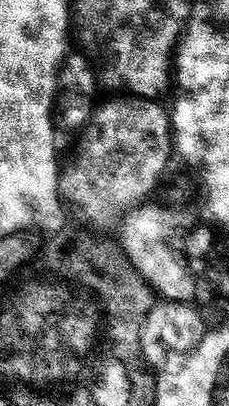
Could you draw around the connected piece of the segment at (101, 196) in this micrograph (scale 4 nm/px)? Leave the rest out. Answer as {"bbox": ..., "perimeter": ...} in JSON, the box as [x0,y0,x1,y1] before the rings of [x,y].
{"bbox":[57,95,173,231],"perimeter":[[[120,95],[114,100],[100,101],[88,124],[76,137],[77,145],[73,148],[69,168],[62,167],[57,174],[57,192],[62,201],[68,207],[70,204],[78,218],[90,227],[87,227],[90,231],[116,229],[130,211],[146,203],[148,196],[145,195],[149,191],[152,193],[162,183],[161,175],[164,174],[173,152],[171,116],[166,105],[164,108],[160,99],[148,96]]]}

